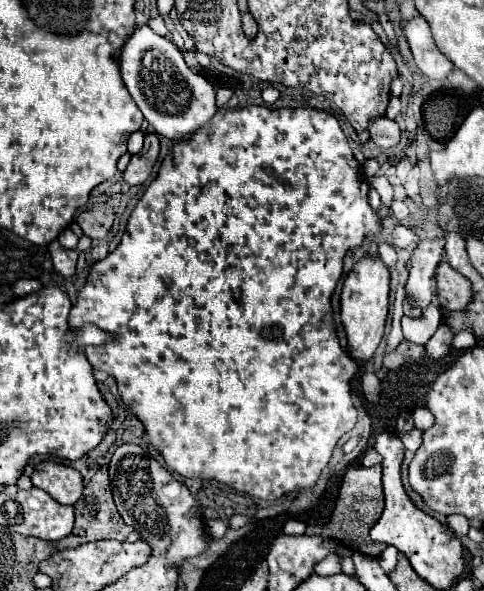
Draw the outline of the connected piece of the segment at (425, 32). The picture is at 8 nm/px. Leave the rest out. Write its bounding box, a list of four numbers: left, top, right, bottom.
[404,17,454,79]

